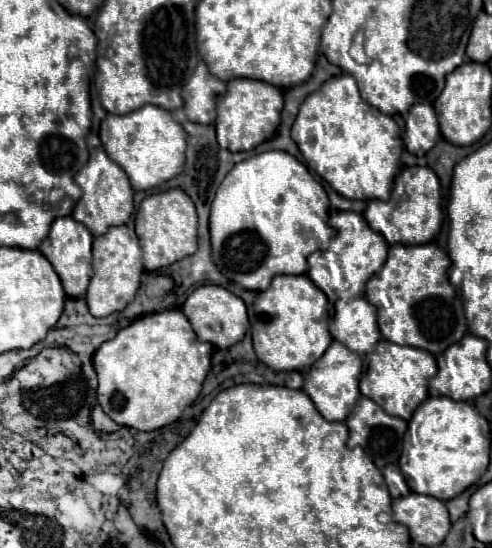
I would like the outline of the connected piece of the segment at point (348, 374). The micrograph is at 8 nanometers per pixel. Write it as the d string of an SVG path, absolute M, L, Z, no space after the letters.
M333 341L329 345L329 349L323 353L323 357L317 359L313 363L313 367L305 373L303 391L311 397L311 401L315 403L315 407L319 409L319 413L327 421L345 421L345 417L349 415L351 407L355 405L355 401L361 395L359 393L361 367L363 367L363 361L361 361L361 357L357 353L349 351L343 343Z

